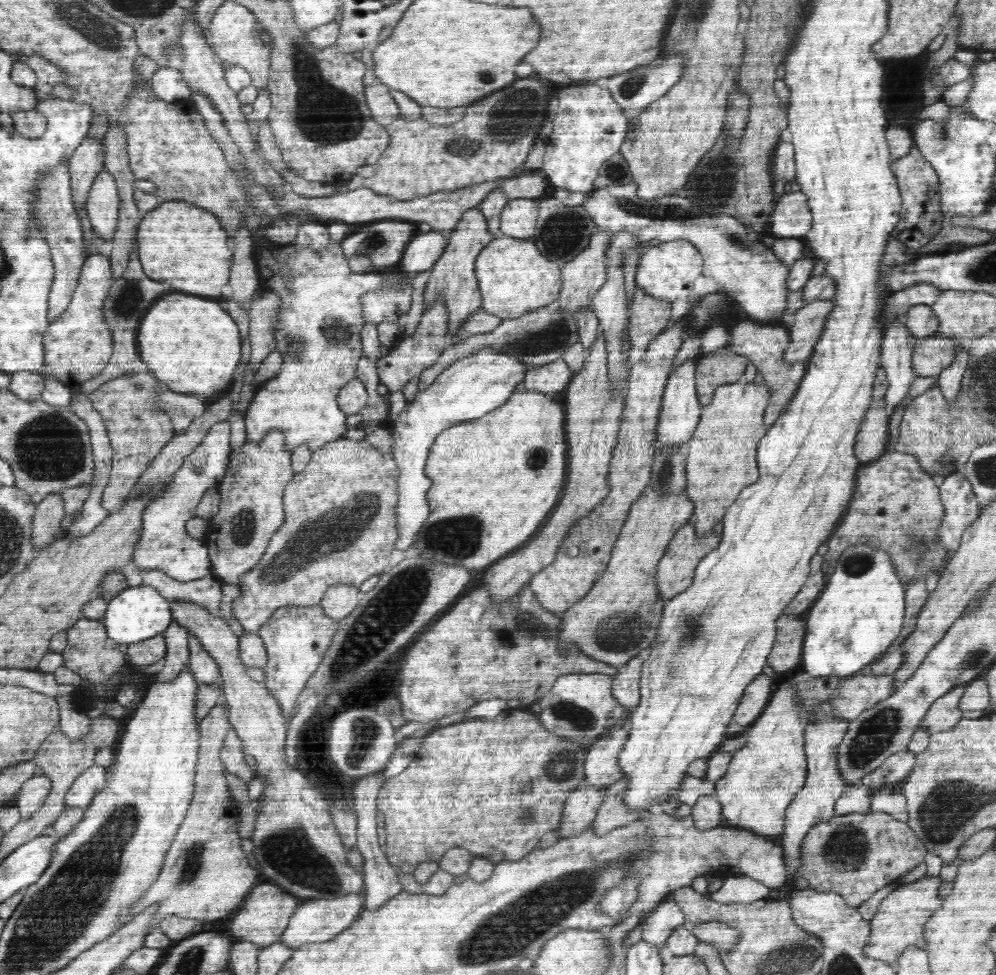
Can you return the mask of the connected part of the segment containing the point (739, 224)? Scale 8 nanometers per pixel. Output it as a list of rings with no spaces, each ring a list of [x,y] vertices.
[[[618,182],[612,186],[595,189],[586,196],[582,206],[588,211],[598,230],[613,233],[620,231],[636,233],[641,244],[646,244],[652,238],[657,238],[663,243],[680,240],[680,238],[688,239],[688,242],[691,242],[703,256],[703,275],[712,276],[722,286],[722,292],[726,290],[730,296],[732,292],[738,292],[732,298],[740,302],[744,312],[750,316],[750,320],[778,320],[782,314],[786,314],[788,295],[791,292],[787,289],[790,266],[782,264],[771,248],[760,244],[756,238],[756,232],[747,230],[746,222],[741,218],[728,214],[706,214],[703,210],[699,210],[693,202],[689,202],[687,198],[680,195],[668,195],[659,200],[644,201],[638,197],[637,184],[633,182],[628,182],[626,185]]]

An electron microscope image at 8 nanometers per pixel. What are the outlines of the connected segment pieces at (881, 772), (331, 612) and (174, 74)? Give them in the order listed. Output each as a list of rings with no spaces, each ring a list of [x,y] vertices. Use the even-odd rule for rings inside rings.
[[[900,751],[888,757],[876,770],[869,772],[859,783],[871,790],[894,788],[905,781],[916,764],[916,755],[910,751]]]
[[[341,583],[328,588],[320,605],[332,620],[341,621],[359,605],[364,595],[359,587]]]
[[[159,67],[152,75],[150,84],[152,93],[159,100],[168,102],[189,101],[192,91],[185,82],[178,67]]]

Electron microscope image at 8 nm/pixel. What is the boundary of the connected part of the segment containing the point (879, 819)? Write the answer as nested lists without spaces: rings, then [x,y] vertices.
[[[874,812],[850,813],[844,816],[834,815],[830,821],[814,825],[803,838],[802,863],[803,877],[808,886],[816,891],[832,891],[839,894],[850,907],[856,909],[866,902],[880,888],[888,886],[896,879],[914,870],[924,861],[927,849],[914,834],[907,822],[896,820],[891,814]]]

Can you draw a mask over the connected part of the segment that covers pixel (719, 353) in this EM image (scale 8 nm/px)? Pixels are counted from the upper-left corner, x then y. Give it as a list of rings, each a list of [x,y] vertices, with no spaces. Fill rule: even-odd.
[[[727,347],[700,356],[695,370],[699,403],[703,407],[708,406],[718,386],[740,380],[748,361],[748,358],[734,354]]]

